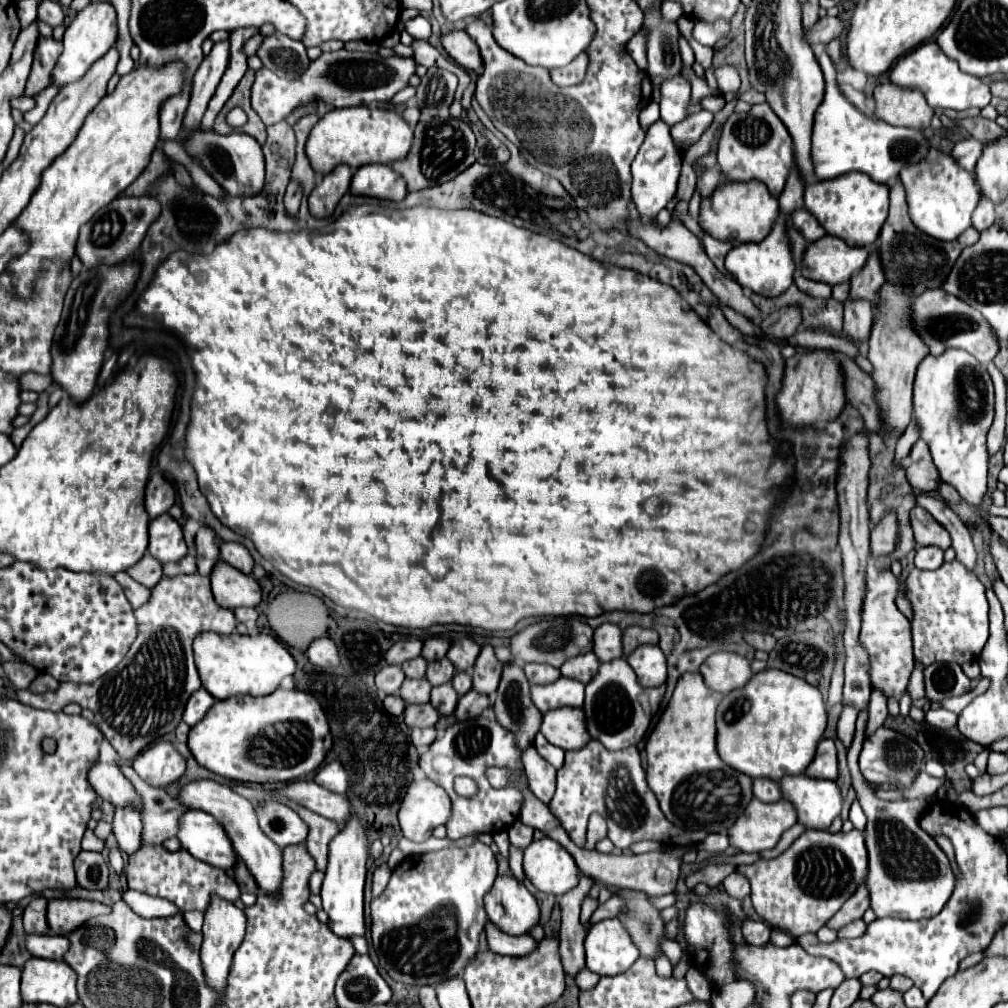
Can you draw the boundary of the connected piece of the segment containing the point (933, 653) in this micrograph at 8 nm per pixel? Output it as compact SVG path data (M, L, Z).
M953 559L935 571L913 569L905 585L915 613L911 621L915 659L919 659L923 665L937 661L955 661L959 665L963 661L975 661L989 637L989 603L985 599L985 587L977 575Z

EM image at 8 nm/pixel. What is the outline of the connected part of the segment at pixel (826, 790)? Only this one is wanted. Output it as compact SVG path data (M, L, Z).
M785 775L781 781L783 797L789 799L799 815L799 823L809 829L827 829L841 815L843 795L835 781L813 779L807 775Z

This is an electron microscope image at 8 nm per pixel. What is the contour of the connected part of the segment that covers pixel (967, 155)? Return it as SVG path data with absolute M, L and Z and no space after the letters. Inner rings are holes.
M971 137L957 141L955 147L953 147L953 151L951 151L951 155L955 157L955 161L957 161L963 169L967 169L969 173L973 173L977 161L979 161L979 157L981 157L981 153L983 153L983 145L981 145L977 139L971 139Z

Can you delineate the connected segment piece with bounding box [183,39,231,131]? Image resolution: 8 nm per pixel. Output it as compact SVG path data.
M229 39L215 43L211 53L205 57L205 61L199 65L195 77L193 77L193 89L191 89L191 101L185 113L185 121L183 127L189 127L189 131L193 127L197 127L201 123L201 117L207 109L207 103L211 99L211 95L215 93L219 79L223 77L223 71L227 69L229 63Z

